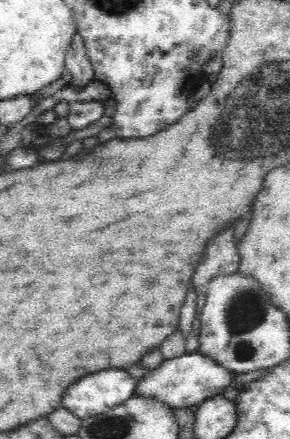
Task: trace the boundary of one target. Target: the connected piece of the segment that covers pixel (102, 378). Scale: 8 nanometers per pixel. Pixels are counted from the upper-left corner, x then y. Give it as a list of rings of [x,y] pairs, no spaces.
[[[108,369],[83,376],[69,385],[62,405],[86,419],[117,406],[136,392],[135,378],[125,369]]]

